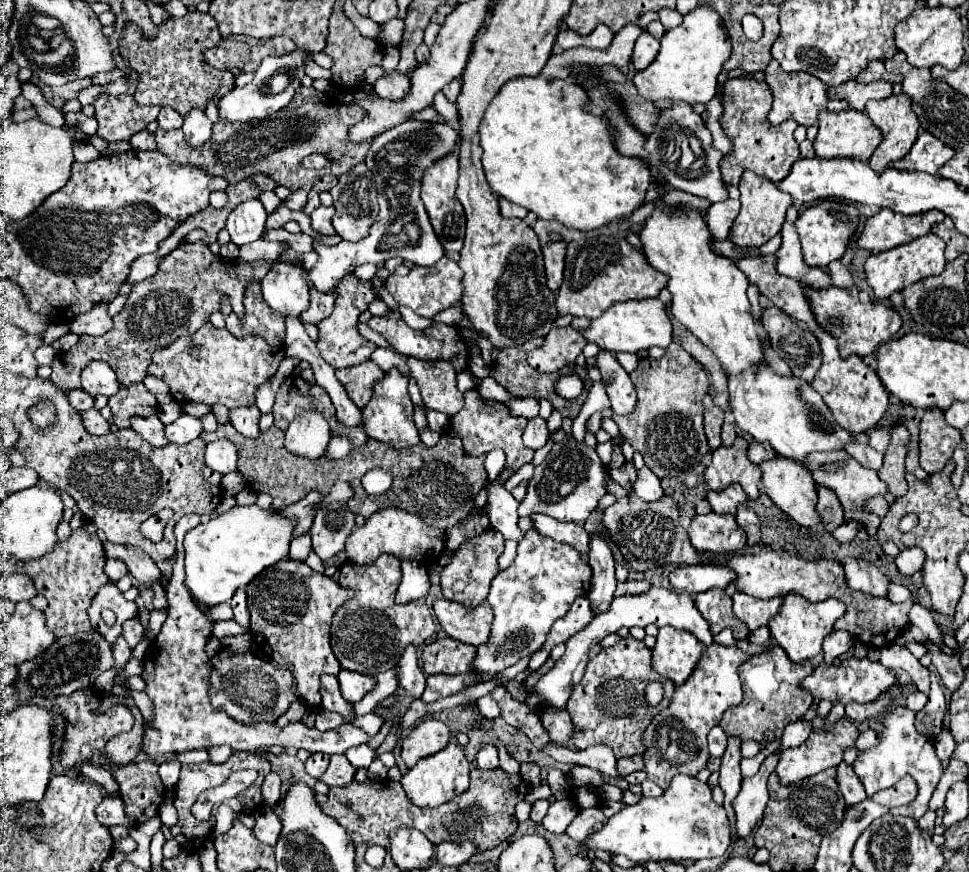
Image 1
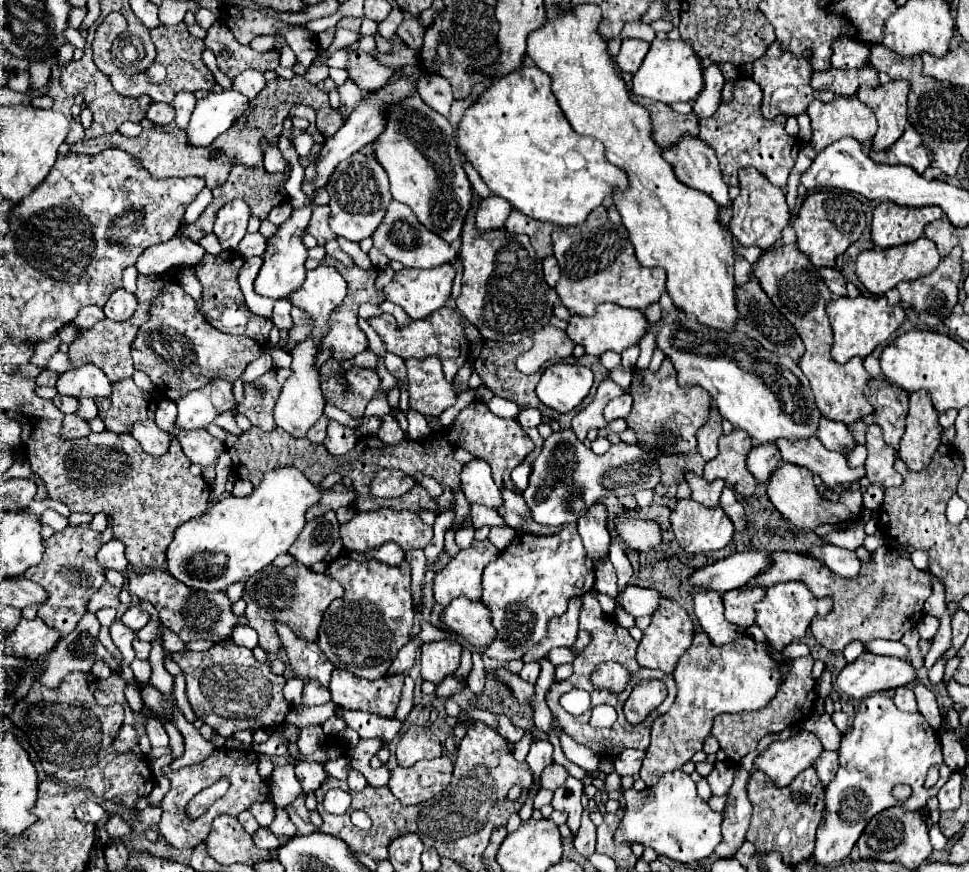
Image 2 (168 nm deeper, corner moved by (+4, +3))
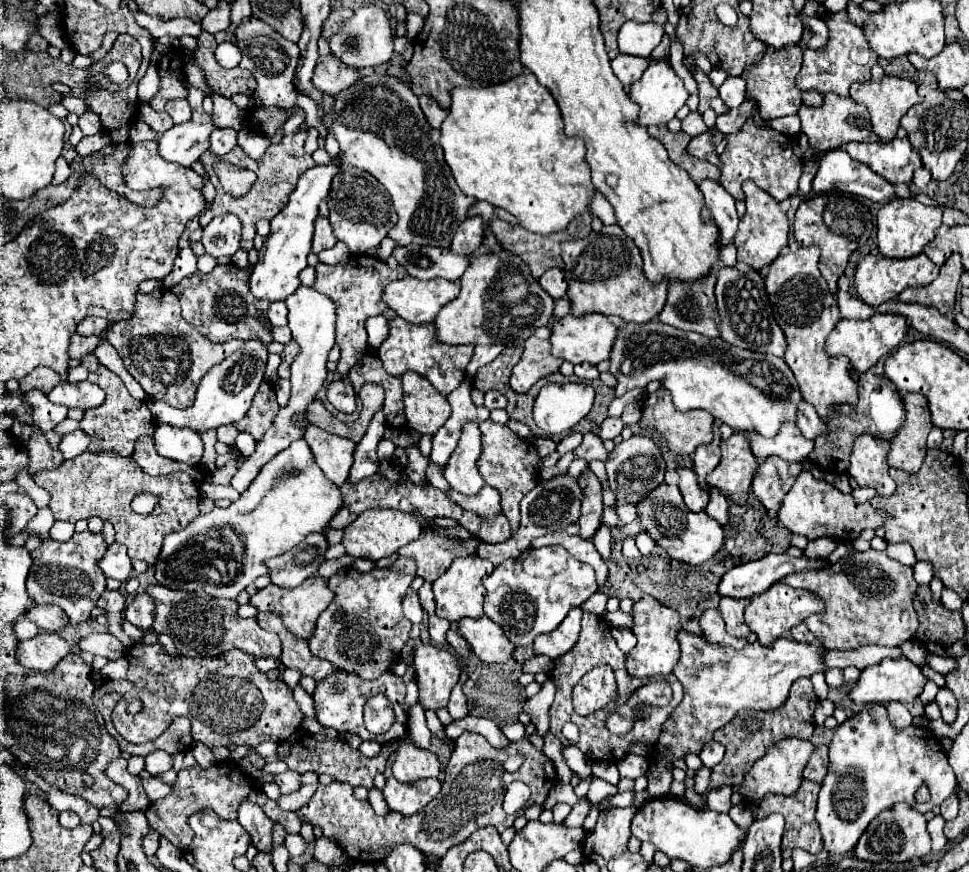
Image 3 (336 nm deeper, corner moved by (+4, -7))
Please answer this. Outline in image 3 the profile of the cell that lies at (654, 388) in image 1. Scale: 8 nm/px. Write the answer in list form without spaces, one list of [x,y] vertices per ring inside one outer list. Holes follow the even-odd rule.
[[[661,388],[645,398],[641,424],[643,424],[643,428],[655,428],[657,432],[661,432],[671,450],[695,450],[697,446],[709,444],[713,440],[713,416],[707,414],[705,410],[689,410],[689,412],[677,410],[673,406],[669,390],[665,390],[665,388]]]

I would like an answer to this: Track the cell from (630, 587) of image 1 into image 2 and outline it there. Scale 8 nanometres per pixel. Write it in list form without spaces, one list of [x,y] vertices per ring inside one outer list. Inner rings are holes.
[[[603,562],[599,568],[595,568],[595,590],[601,594],[607,594],[609,598],[615,598],[619,592],[615,570],[609,562]]]

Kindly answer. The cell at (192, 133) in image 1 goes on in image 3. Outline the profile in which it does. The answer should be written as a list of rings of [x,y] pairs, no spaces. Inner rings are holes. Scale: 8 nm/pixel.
[[[171,100],[171,102],[167,102],[165,110],[173,118],[175,124],[183,124],[191,118],[191,108],[189,108],[187,100]]]

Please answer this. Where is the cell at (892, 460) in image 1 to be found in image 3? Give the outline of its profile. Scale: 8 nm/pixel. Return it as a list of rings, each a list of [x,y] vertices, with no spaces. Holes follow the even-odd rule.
[[[861,434],[853,444],[847,472],[857,480],[859,486],[871,486],[879,496],[891,496],[895,492],[895,482],[887,472],[887,454],[887,440],[871,434]]]

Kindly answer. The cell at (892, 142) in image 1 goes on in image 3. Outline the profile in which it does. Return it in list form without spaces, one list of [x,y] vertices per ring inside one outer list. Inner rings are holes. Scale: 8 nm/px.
[[[883,76],[883,80],[875,82],[853,82],[849,96],[855,102],[861,102],[867,106],[869,114],[871,114],[871,124],[873,124],[873,132],[879,136],[879,140],[889,142],[891,138],[895,138],[895,132],[899,128],[899,120],[901,116],[915,104],[921,102],[921,96],[917,92],[917,84],[907,80],[907,78],[899,78],[899,76]]]

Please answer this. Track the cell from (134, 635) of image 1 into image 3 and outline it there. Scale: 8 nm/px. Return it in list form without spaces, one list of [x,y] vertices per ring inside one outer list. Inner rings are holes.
[[[139,592],[133,598],[133,602],[127,606],[125,620],[129,620],[133,626],[147,632],[147,630],[151,630],[153,618],[155,618],[155,600],[149,594]]]

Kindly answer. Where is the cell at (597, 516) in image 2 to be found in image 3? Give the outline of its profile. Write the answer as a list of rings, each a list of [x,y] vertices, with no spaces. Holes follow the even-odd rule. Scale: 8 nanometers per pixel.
[[[585,468],[579,476],[579,486],[583,490],[581,498],[581,516],[579,516],[579,536],[581,538],[593,538],[601,524],[603,514],[603,496],[601,496],[601,482],[597,476]]]

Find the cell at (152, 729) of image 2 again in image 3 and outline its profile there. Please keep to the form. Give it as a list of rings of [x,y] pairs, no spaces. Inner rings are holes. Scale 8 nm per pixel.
[[[155,750],[149,756],[145,756],[145,770],[151,776],[159,776],[171,768],[173,768],[173,758],[163,750]]]

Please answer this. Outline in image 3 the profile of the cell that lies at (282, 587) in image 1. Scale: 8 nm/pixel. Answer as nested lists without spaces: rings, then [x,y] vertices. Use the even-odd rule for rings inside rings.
[[[311,576],[311,578],[307,578],[307,582],[303,582],[297,588],[291,588],[291,590],[269,584],[267,588],[259,590],[251,598],[251,604],[259,612],[277,612],[283,618],[283,624],[291,634],[307,640],[307,638],[311,638],[311,632],[315,630],[315,622],[317,622],[319,614],[329,606],[331,600],[333,600],[333,592],[327,588],[327,582],[321,576]]]

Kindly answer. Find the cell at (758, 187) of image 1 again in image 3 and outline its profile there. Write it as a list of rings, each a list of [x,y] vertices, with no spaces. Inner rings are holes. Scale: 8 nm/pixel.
[[[747,180],[743,184],[743,192],[745,192],[747,212],[739,222],[739,230],[737,230],[737,236],[733,242],[737,246],[737,262],[745,262],[745,264],[753,266],[755,270],[761,270],[763,266],[769,266],[781,254],[781,250],[787,246],[789,218],[779,208],[779,202],[775,198],[771,198],[765,190],[757,188],[751,180]]]

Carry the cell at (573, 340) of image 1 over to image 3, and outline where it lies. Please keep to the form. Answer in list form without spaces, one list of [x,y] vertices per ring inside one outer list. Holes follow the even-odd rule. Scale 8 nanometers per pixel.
[[[531,336],[525,340],[525,352],[523,352],[519,364],[515,364],[509,384],[515,392],[523,394],[537,380],[557,372],[561,364],[563,364],[563,360],[551,356],[549,340],[539,340],[535,336]]]

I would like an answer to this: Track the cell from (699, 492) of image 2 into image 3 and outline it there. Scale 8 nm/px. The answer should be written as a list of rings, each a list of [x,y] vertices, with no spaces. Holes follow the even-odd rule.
[[[679,468],[677,474],[679,474],[679,490],[683,494],[683,500],[685,500],[687,508],[691,512],[705,510],[705,506],[709,502],[709,494],[699,488],[695,472],[691,468]]]

